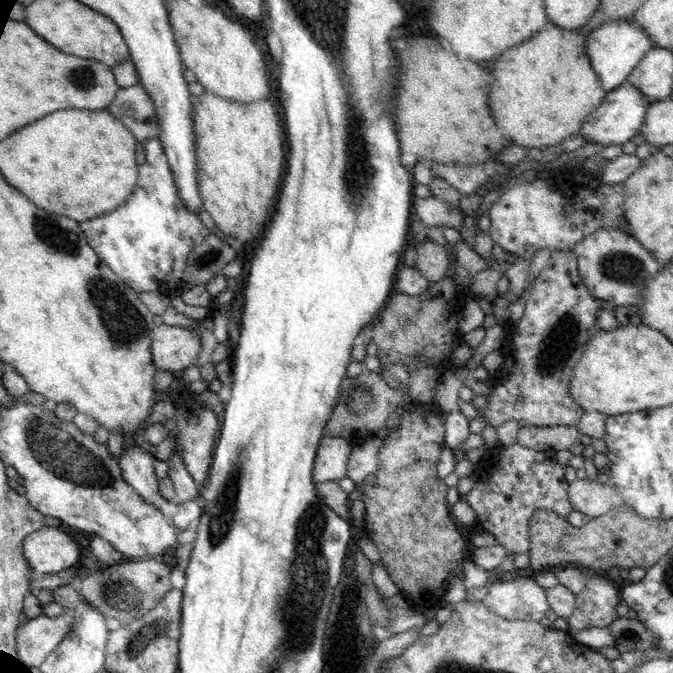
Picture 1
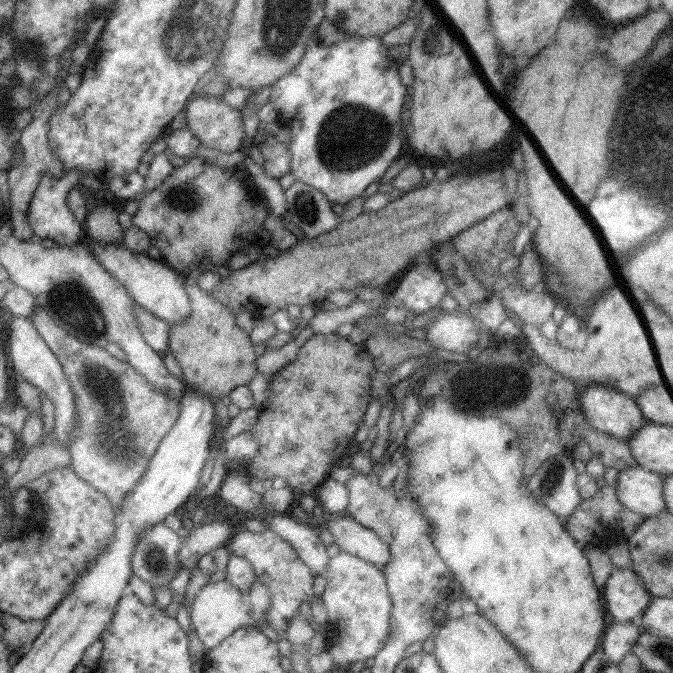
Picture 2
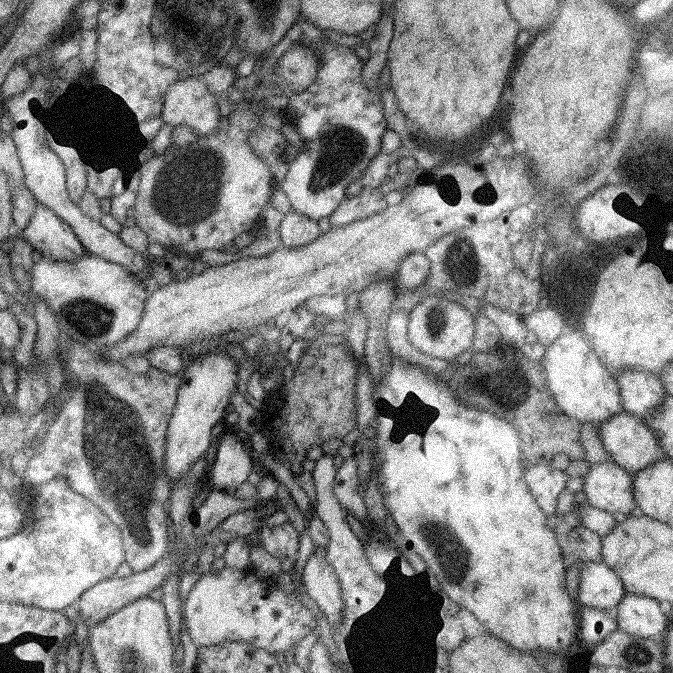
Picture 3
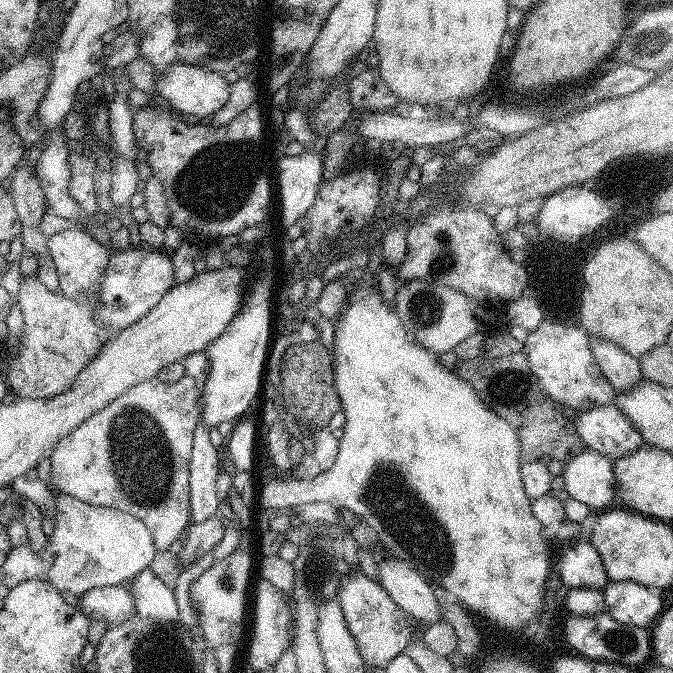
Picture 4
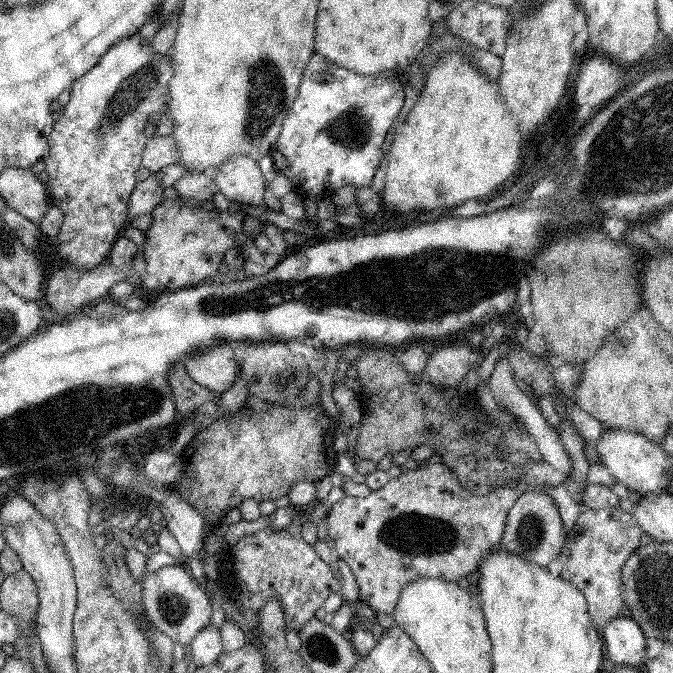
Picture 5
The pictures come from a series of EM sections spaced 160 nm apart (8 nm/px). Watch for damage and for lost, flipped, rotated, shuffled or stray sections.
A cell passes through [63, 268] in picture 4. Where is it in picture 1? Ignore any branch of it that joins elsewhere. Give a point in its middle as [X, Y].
[49, 550]

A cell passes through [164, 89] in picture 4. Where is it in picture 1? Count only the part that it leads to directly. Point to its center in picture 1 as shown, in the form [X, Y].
[175, 349]

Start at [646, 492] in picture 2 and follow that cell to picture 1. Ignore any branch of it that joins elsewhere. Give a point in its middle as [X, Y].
[666, 122]

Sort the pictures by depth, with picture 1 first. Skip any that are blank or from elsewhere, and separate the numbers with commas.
1, 5, 2, 3, 4

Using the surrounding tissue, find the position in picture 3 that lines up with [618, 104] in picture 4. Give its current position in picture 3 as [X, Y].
[626, 104]

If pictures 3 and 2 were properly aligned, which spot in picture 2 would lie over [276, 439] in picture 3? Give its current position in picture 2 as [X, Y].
[284, 434]

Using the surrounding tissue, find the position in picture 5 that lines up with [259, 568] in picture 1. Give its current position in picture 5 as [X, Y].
[96, 376]

